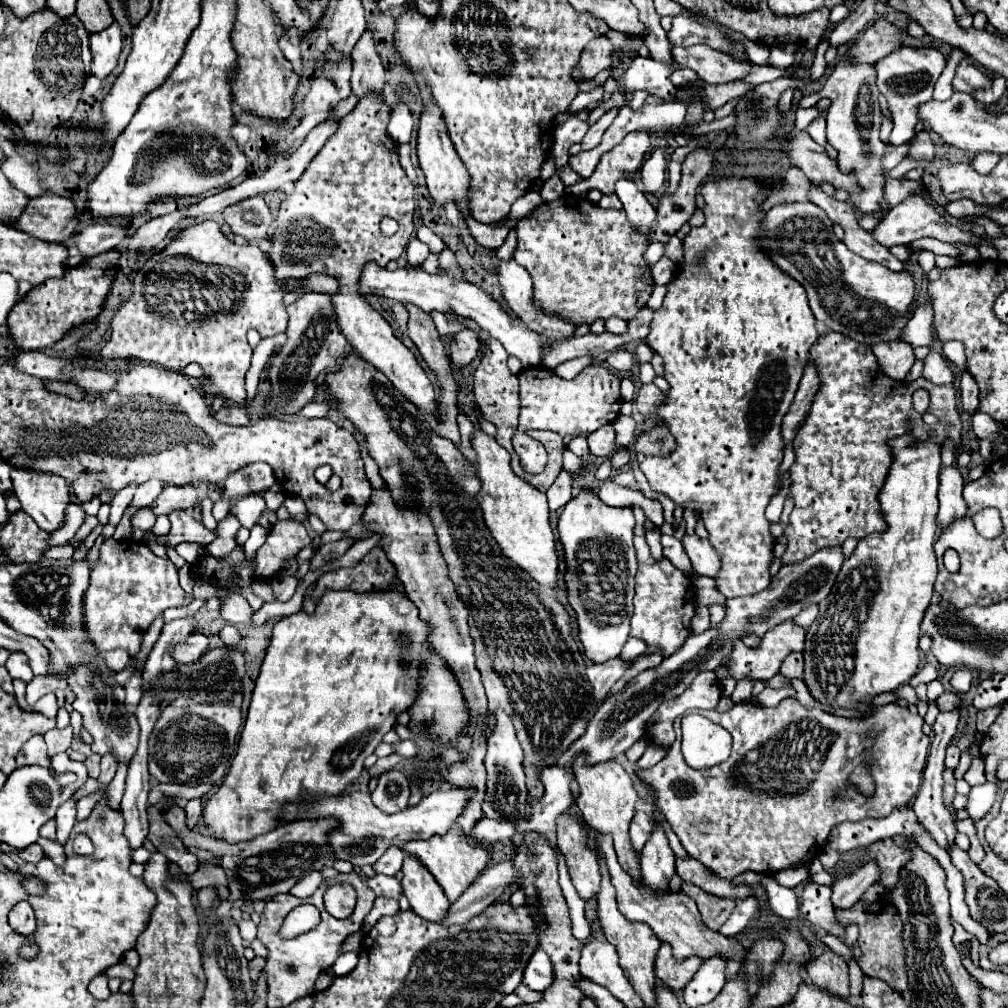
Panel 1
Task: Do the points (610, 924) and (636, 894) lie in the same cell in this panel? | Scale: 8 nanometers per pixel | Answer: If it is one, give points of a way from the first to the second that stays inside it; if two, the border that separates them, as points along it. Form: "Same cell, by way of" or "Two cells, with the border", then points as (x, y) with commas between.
Two cells, with the border (598, 850), (606, 859), (610, 880), (616, 891), (619, 911), (629, 921), (646, 923), (655, 934), (656, 940), (659, 940), (662, 944)

